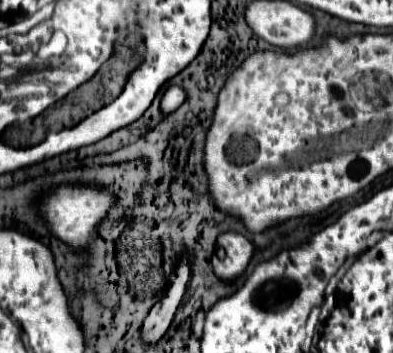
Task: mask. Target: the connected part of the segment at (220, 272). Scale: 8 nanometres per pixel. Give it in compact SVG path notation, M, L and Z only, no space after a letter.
M232 231L220 235L216 243L216 251L212 255L212 269L216 277L220 281L234 281L246 271L252 253L254 247L246 237Z

